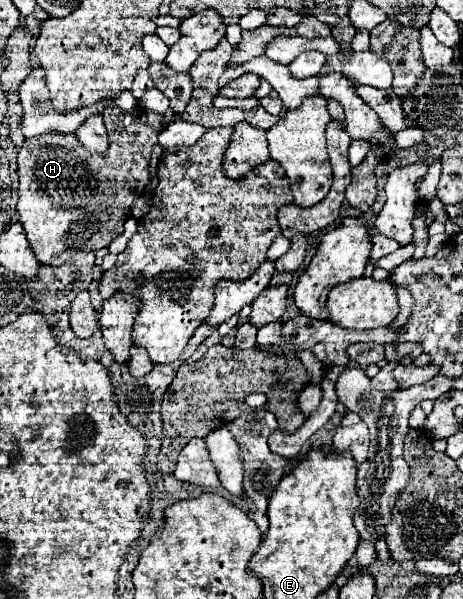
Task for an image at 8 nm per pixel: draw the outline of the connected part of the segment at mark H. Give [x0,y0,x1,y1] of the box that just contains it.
[16,105,159,267]

